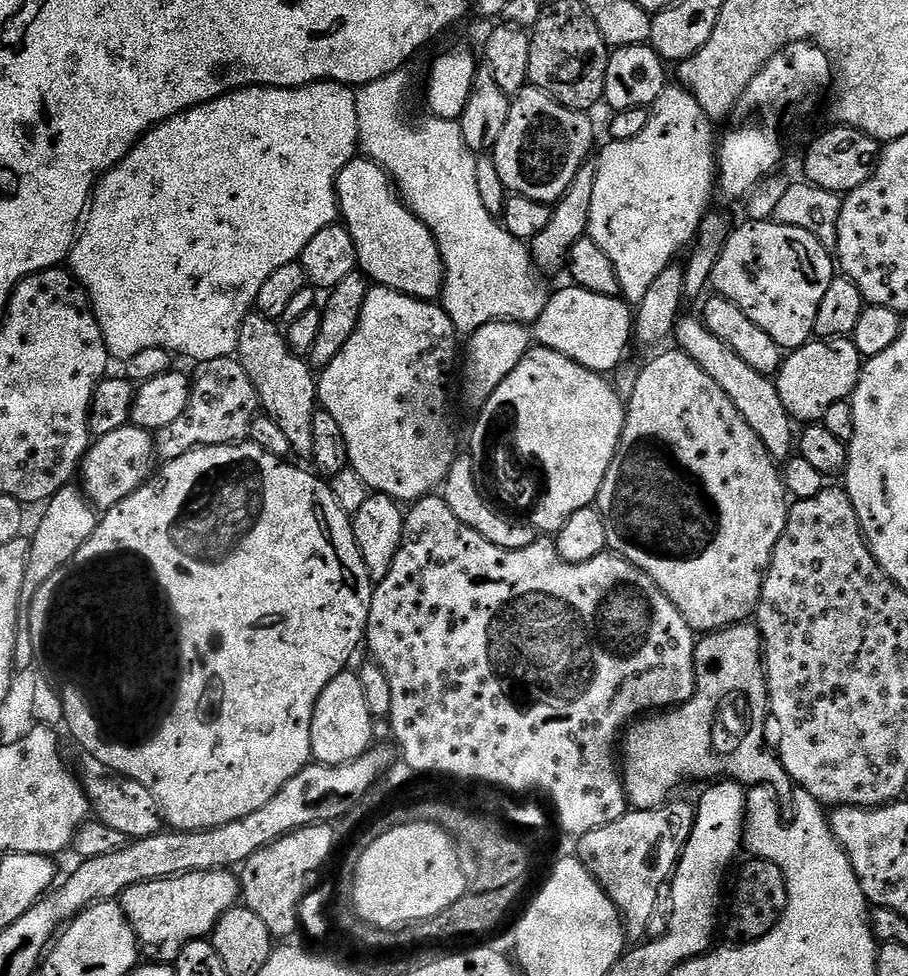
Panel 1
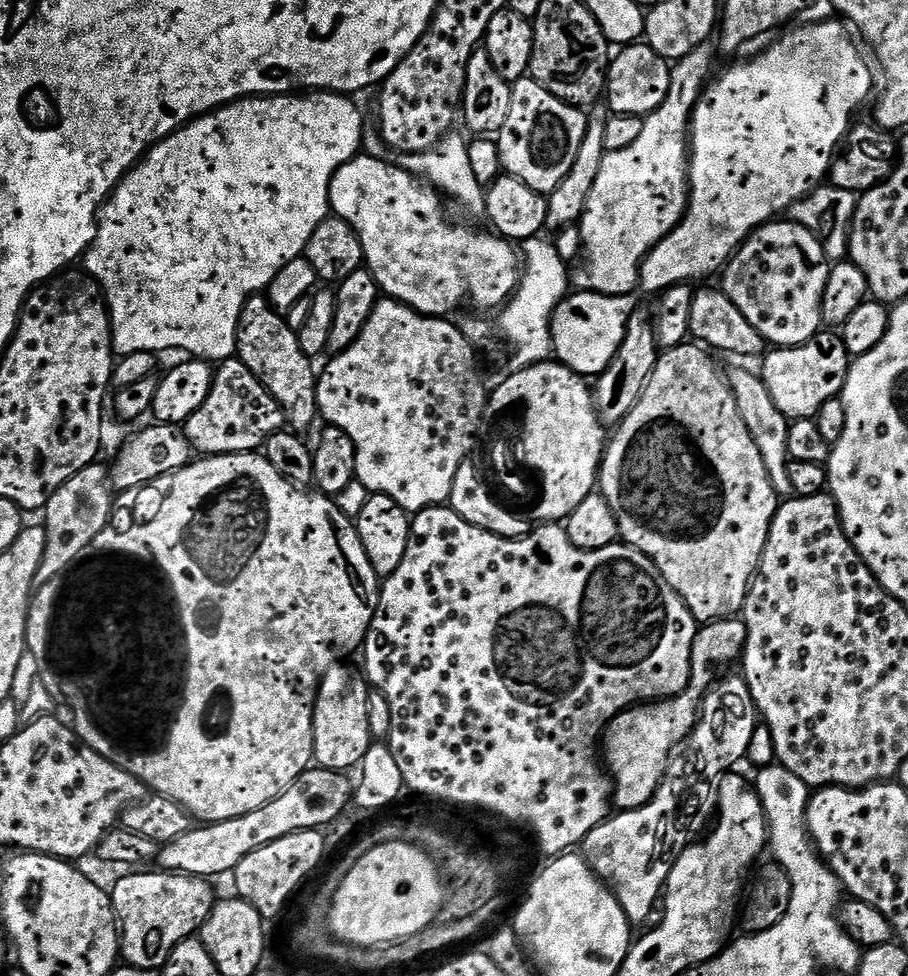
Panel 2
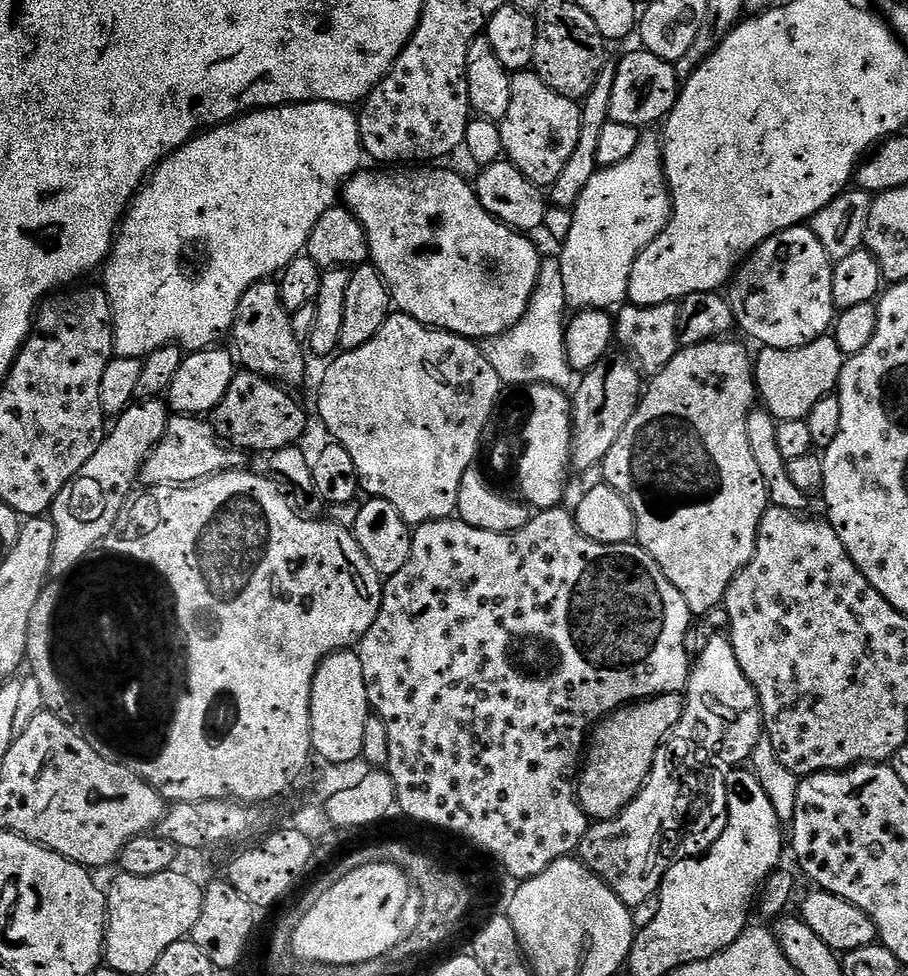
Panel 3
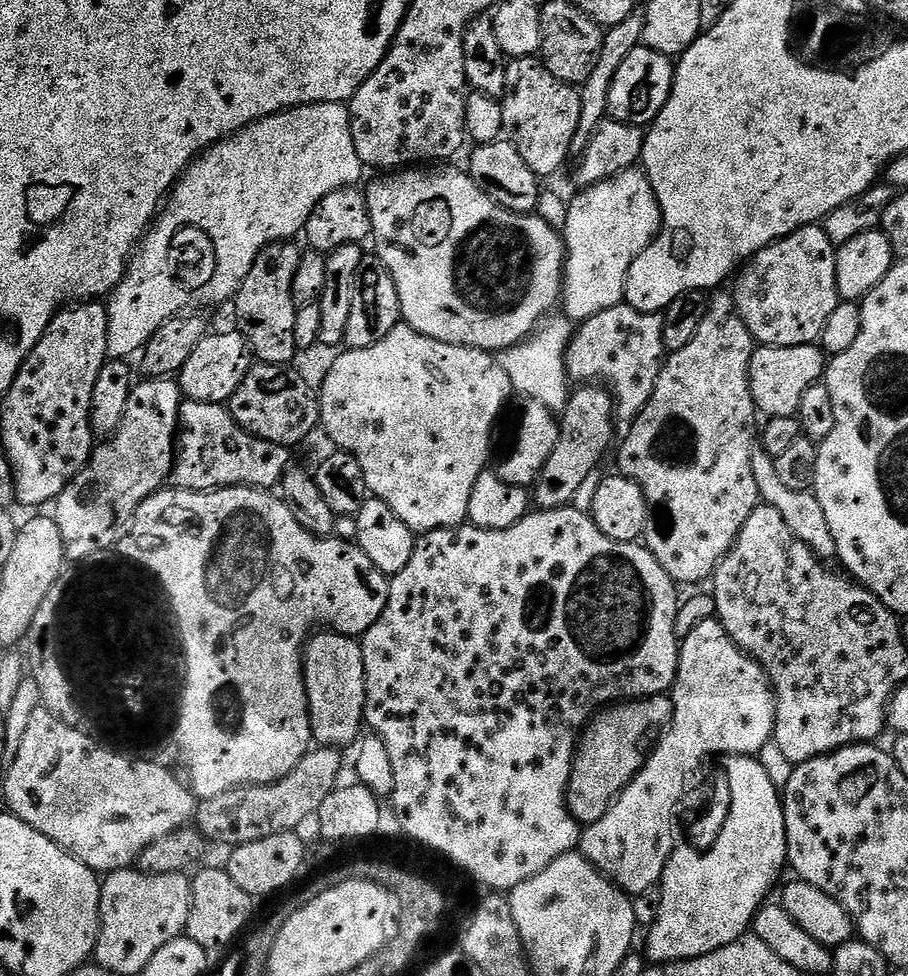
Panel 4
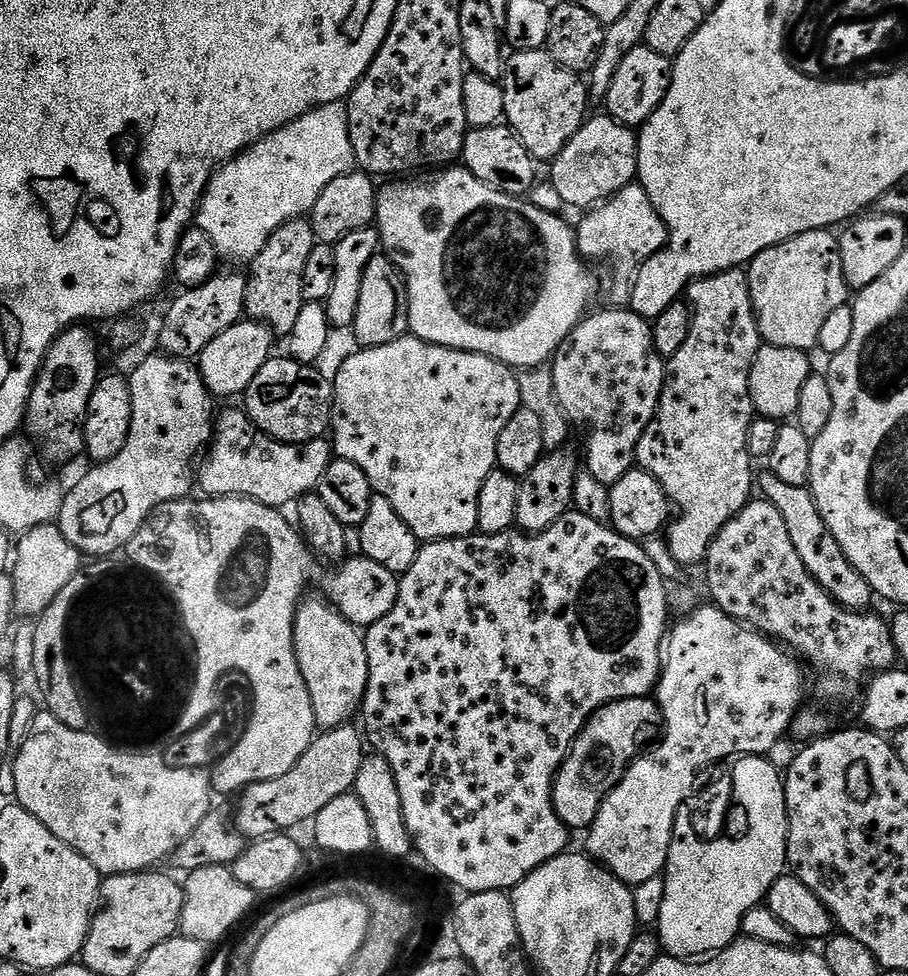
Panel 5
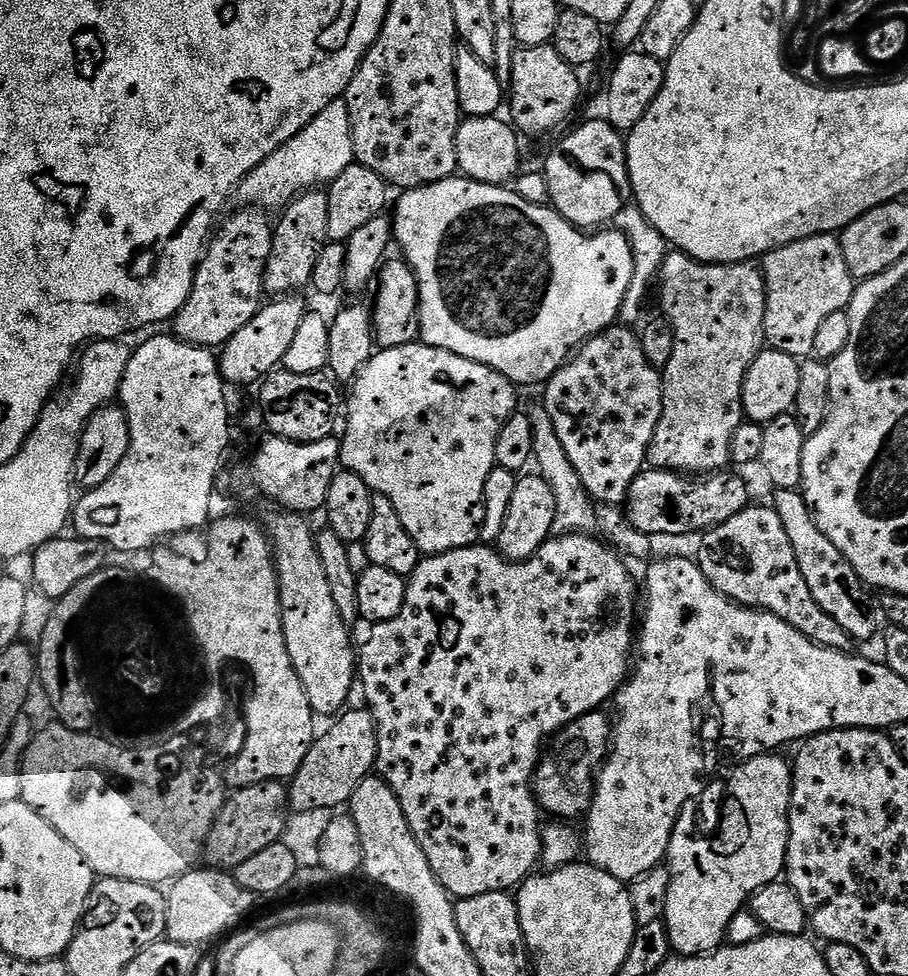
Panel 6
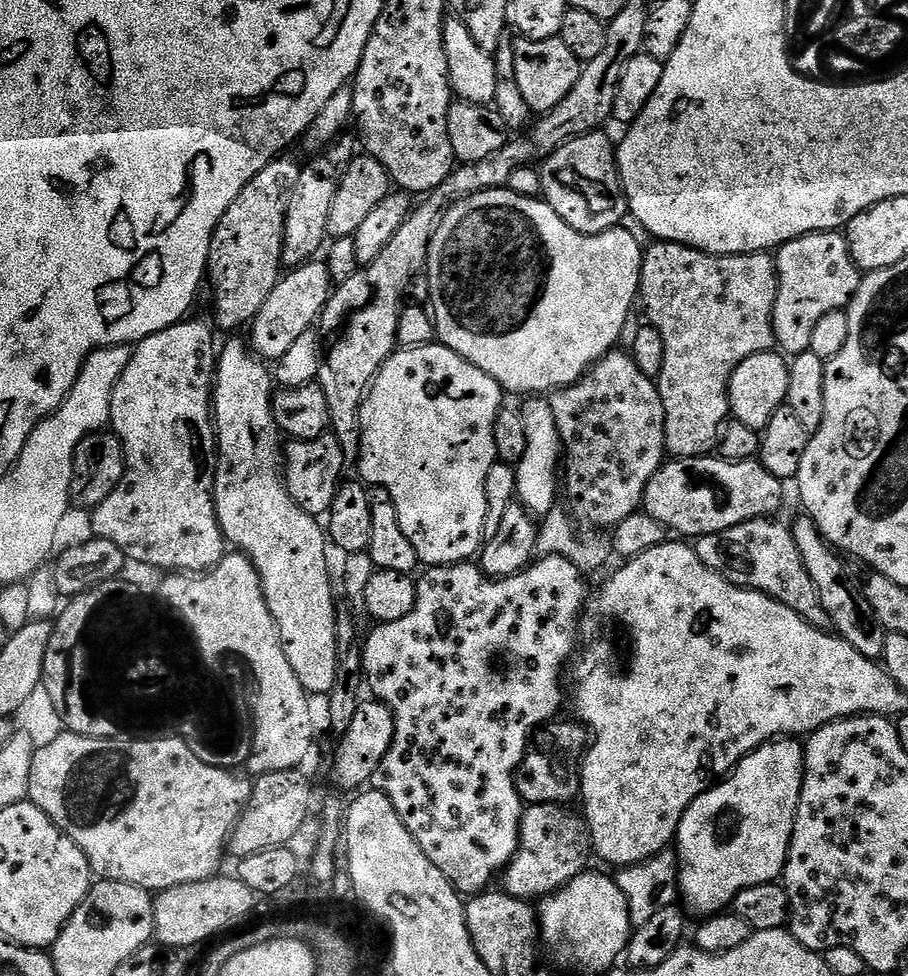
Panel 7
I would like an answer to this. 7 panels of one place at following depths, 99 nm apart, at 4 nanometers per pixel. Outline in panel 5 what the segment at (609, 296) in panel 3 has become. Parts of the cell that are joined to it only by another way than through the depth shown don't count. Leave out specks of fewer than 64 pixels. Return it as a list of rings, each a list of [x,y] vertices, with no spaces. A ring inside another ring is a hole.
[[[633,182],[618,190],[609,200],[596,205],[575,225],[576,248],[585,261],[608,260],[608,268],[616,279],[612,288],[613,301],[620,302],[626,296],[626,289],[635,277],[636,271],[651,256],[668,247],[668,231],[662,222],[660,212],[654,210],[654,204],[646,190],[638,182]]]

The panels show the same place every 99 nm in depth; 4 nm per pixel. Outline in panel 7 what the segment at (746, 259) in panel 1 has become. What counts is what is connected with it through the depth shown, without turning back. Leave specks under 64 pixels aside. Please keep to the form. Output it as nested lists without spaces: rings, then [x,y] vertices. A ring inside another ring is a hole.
[[[812,232],[786,242],[775,253],[776,297],[772,311],[775,347],[789,357],[808,351],[814,326],[826,314],[847,309],[862,279],[861,269],[852,261],[847,235],[835,232]]]

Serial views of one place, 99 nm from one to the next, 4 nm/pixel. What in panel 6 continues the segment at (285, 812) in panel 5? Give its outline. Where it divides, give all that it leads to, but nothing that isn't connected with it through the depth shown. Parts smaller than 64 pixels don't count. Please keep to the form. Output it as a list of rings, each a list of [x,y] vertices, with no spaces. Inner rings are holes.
[[[353,707],[343,714],[335,717],[333,728],[328,728],[324,736],[317,735],[312,741],[312,748],[306,754],[302,766],[296,771],[296,775],[290,781],[290,808],[293,813],[312,810],[326,810],[340,808],[351,801],[354,790],[358,790],[358,782],[362,782],[375,769],[376,755],[378,754],[378,738],[376,737],[376,723],[372,713],[367,707]]]

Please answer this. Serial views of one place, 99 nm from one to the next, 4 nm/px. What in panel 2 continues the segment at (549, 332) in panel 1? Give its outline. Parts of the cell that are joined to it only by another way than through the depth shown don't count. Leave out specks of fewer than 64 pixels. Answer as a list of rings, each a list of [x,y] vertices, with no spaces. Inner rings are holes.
[[[573,291],[554,310],[552,319],[552,351],[555,359],[570,371],[585,378],[601,376],[610,366],[633,312],[637,311],[632,296],[603,296],[597,292]]]

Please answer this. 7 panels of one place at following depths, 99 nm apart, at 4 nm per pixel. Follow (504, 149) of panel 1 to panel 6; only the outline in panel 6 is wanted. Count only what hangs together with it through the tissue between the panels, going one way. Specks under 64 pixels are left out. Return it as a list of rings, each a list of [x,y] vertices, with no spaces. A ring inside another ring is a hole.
[[[552,44],[517,47],[510,85],[511,123],[525,137],[544,136],[547,132],[562,127],[580,104],[580,76],[576,72],[579,71],[568,64],[566,58],[562,58],[562,54],[558,54],[558,50]]]

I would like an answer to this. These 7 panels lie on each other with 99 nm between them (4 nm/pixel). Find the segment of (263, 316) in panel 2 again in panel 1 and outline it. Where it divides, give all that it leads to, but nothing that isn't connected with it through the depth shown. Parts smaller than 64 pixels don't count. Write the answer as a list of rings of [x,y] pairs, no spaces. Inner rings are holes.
[[[249,314],[240,328],[235,355],[240,361],[242,370],[246,370],[250,382],[254,382],[254,390],[258,390],[263,415],[278,422],[280,429],[285,432],[292,447],[292,456],[308,458],[311,457],[314,450],[314,414],[318,411],[318,376],[305,357],[292,353],[287,335],[280,327],[281,325],[275,320],[268,320],[259,314]]]

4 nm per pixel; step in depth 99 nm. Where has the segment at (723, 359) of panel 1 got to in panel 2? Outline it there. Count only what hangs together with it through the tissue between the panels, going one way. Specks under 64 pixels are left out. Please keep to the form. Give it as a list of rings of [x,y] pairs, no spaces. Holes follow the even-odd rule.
[[[736,368],[727,373],[728,385],[734,394],[734,402],[738,402],[738,414],[742,414],[742,422],[746,422],[746,430],[750,430],[750,438],[754,438],[754,446],[762,453],[762,462],[766,462],[766,474],[774,486],[777,496],[788,498],[793,495],[790,486],[790,470],[788,469],[788,447],[790,446],[790,421],[778,406],[774,406],[774,398],[770,398],[770,390],[766,390],[763,375],[751,372],[748,368]]]

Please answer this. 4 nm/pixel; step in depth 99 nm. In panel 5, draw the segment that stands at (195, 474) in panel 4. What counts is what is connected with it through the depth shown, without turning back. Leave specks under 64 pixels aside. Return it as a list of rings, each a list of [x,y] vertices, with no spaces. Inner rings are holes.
[[[236,408],[215,417],[214,439],[198,464],[199,491],[201,488],[208,498],[247,496],[277,510],[287,509],[287,504],[295,505],[303,496],[315,493],[334,458],[333,445],[324,438],[305,444],[283,444],[256,427],[247,412]]]

